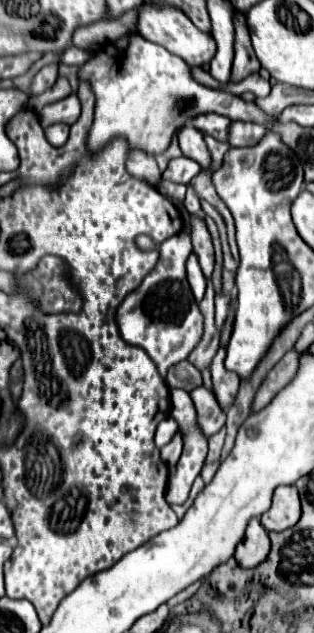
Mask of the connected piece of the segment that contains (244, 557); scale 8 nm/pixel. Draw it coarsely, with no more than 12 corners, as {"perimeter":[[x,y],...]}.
{"perimeter":[[252,519],[236,545],[240,567],[260,565],[270,551],[268,531]]}

